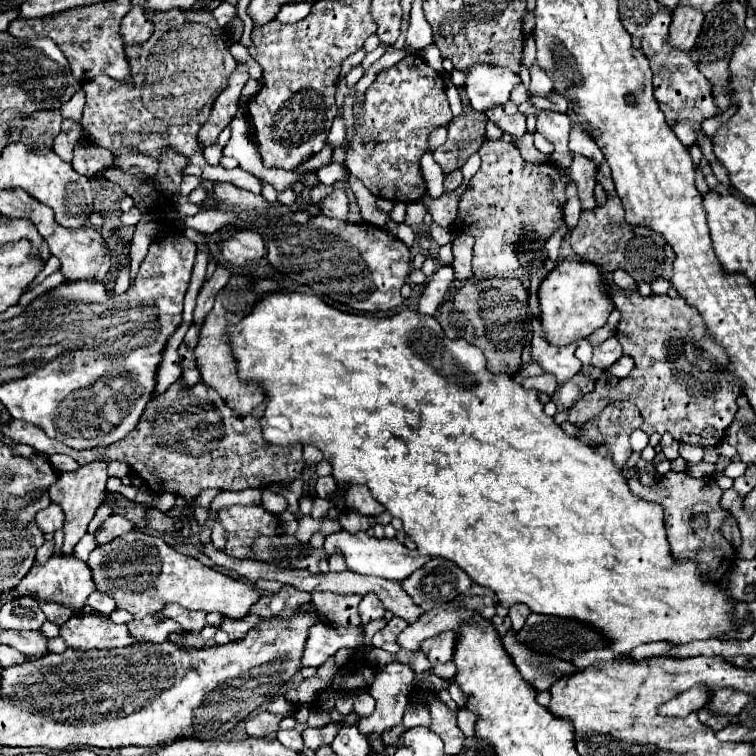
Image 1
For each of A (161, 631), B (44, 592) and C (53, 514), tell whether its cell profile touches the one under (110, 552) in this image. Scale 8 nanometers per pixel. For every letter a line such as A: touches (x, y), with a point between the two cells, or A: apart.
A: touches (144, 617)
B: touches (92, 575)
C: apart

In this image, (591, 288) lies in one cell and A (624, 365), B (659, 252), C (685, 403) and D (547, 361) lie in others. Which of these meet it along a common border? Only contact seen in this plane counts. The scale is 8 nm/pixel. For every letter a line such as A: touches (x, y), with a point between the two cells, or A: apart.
A: apart
B: touches (592, 264)
C: touches (606, 291)
D: touches (547, 340)

